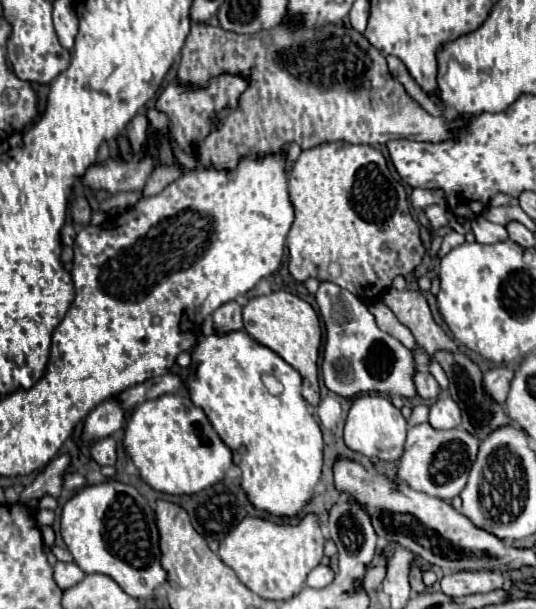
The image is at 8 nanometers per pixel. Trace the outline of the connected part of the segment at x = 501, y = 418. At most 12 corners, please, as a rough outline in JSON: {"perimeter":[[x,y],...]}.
{"perimeter":[[438,350],[436,362],[462,406],[460,428],[486,438],[510,422],[482,390],[480,368],[462,352]]}

